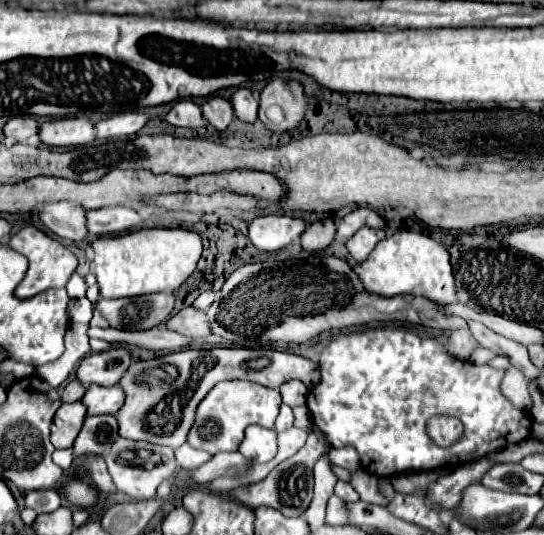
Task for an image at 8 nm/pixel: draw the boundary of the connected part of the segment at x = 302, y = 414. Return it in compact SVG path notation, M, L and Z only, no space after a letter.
M301 406L301 408L295 408L295 426L297 428L309 428L311 424L311 414L307 410L307 406Z

